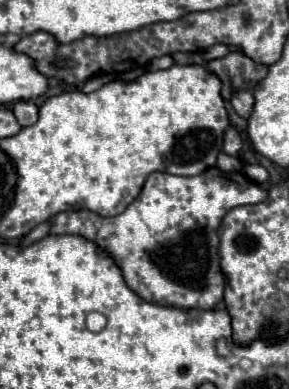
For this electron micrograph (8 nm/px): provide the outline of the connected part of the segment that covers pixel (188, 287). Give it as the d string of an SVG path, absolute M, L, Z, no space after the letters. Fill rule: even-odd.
M208 168L198 176L172 176L166 172L154 172L146 178L140 196L118 216L102 218L90 210L70 210L60 212L50 220L50 234L78 234L86 240L94 242L102 252L114 258L116 266L122 270L126 284L146 302L172 306L172 308L198 308L212 310L224 294L224 274L220 270L218 256L218 228L224 214L230 208L244 204L258 204L266 198L266 190L262 190L256 182L252 182L242 172L226 174L218 168Z

